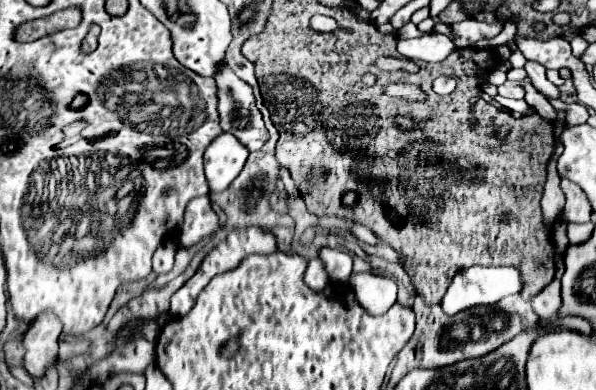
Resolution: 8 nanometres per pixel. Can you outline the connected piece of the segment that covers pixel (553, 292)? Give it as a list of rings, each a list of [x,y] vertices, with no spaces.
[[[553,279],[553,282],[543,290],[539,292],[537,296],[531,298],[531,306],[533,310],[544,320],[549,320],[555,316],[555,312],[559,310],[561,306],[561,283],[558,279]]]

